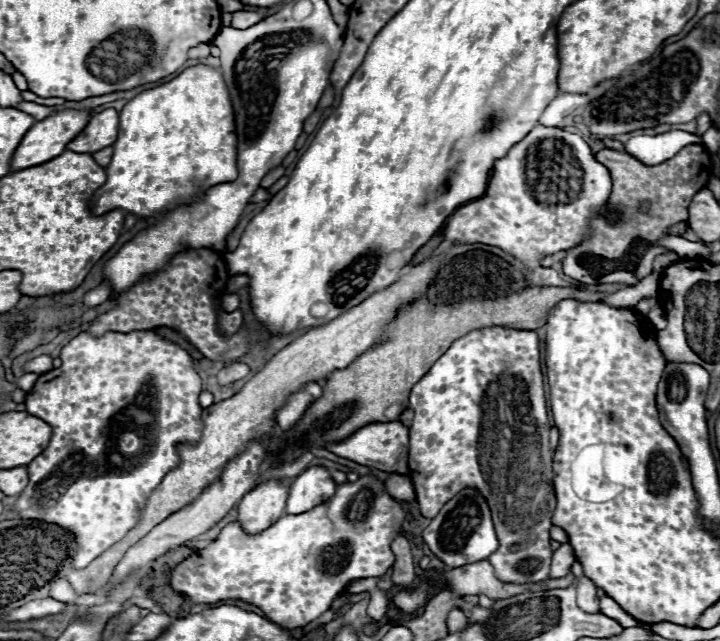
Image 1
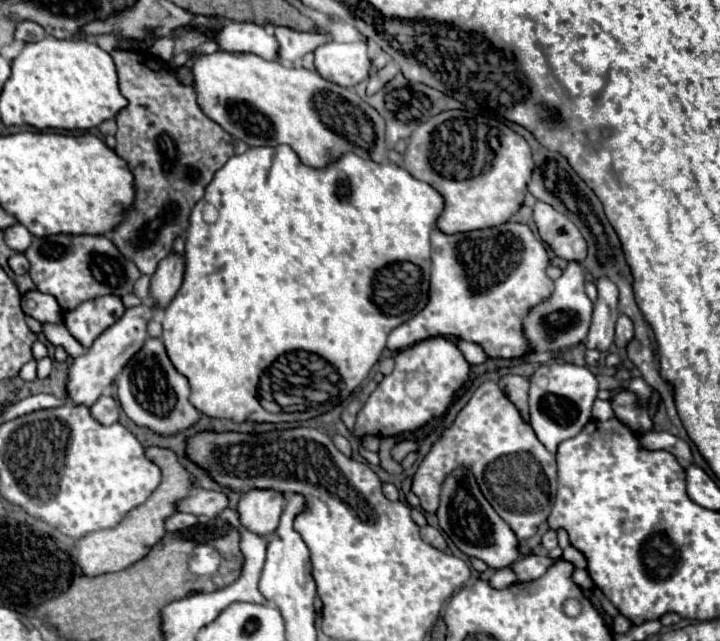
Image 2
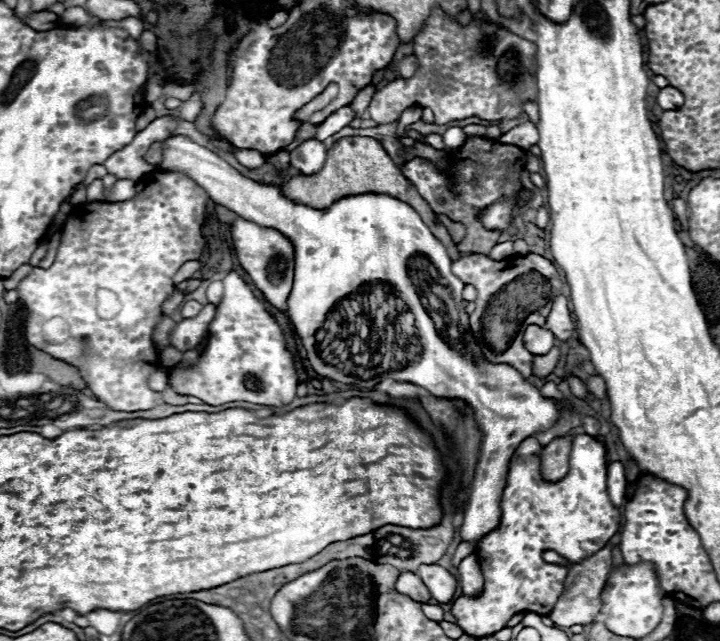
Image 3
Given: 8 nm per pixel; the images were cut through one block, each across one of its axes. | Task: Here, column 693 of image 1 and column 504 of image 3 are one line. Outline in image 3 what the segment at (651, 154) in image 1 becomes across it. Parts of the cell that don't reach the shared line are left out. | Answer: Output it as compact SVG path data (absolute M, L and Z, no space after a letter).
M528 120L528 122L524 122L524 124L512 128L510 132L502 134L502 136L498 138L498 142L508 142L508 144L512 144L512 146L520 146L522 150L528 150L530 146L538 144L538 130L536 130L536 126Z

